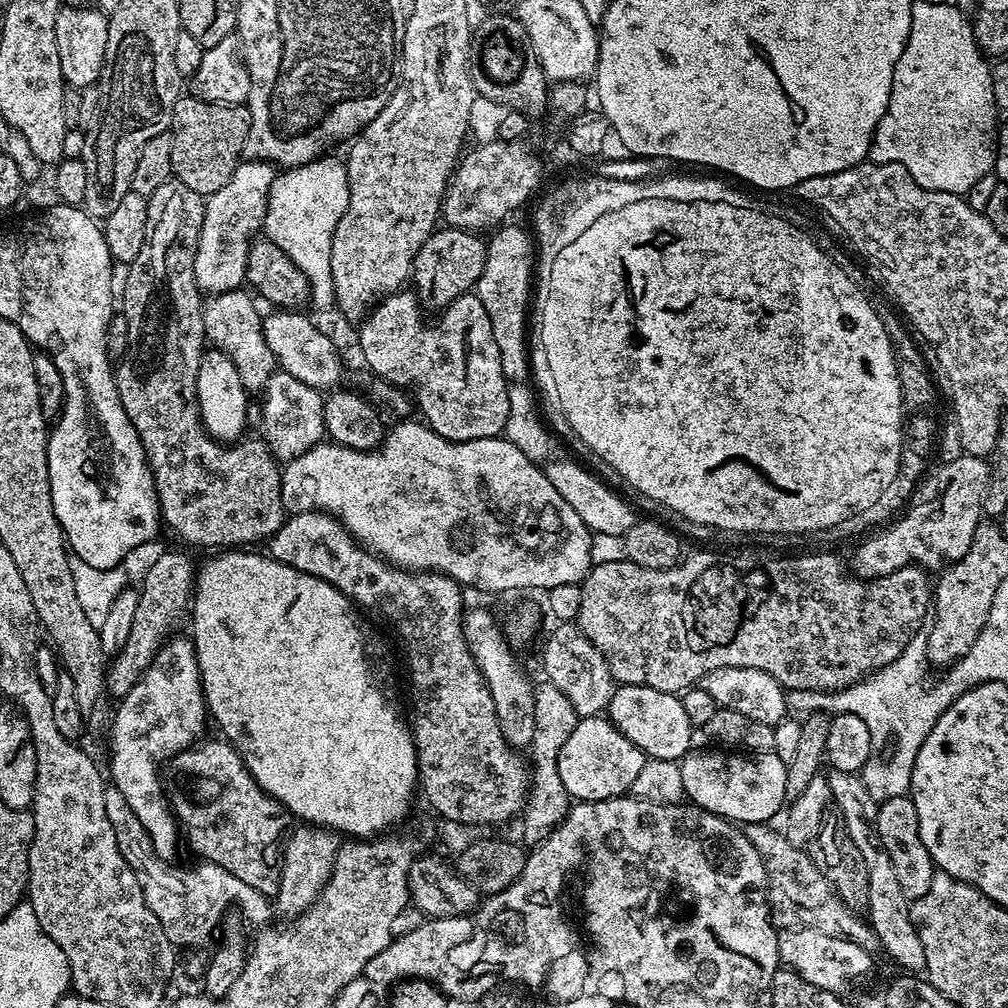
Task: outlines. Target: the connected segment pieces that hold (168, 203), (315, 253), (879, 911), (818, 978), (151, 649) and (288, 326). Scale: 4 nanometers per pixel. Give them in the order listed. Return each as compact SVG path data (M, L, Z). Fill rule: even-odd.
M175 178L158 186L151 196L148 237L142 246L142 254L138 254L138 258L126 268L128 277L124 280L122 314L128 319L129 341L124 357L115 365L114 375L122 406L148 456L148 469L156 483L163 527L188 544L220 550L225 546L252 546L255 540L267 541L283 526L286 509L280 493L282 468L263 439L221 442L209 436L200 421L196 383L206 337L202 289L194 278L194 258L198 254L205 203L205 197L185 188Z
M321 158L311 160L308 164L303 164L300 168L289 168L281 171L276 179L272 181L268 191L268 205L264 211L264 222L262 232L267 239L278 246L306 274L308 286L311 292L310 300L314 305L324 308L331 305L335 299L334 278L330 274L330 246L332 245L332 235L342 218L346 214L346 206L350 202L350 186L348 185L348 166L343 159L328 160Z
M855 772L827 773L832 804L842 814L846 822L846 830L858 846L858 854L862 854L862 862L866 862L866 882L868 883L868 907L866 919L871 924L876 943L908 974L920 974L926 969L926 950L922 950L922 938L918 938L918 930L912 921L912 909L906 894L902 894L902 886L894 875L894 864L890 862L890 854L880 845L876 836L876 810L878 801L866 790L863 775Z
M797 926L797 928L779 929L778 946L780 947L780 962L785 969L797 972L806 982L818 986L822 990L830 990L837 994L843 993L843 988L851 980L860 980L872 968L872 955L869 949L858 946L846 938L834 938L830 934L822 934L822 930L814 930Z
M164 552L149 566L144 581L138 584L138 611L134 614L130 635L126 637L126 646L122 646L122 650L111 657L106 668L106 692L109 697L119 698L126 695L134 682L142 678L165 640L177 631L176 623L183 616L185 619L189 611L197 571L197 565L192 565L191 558L184 552Z
M272 310L263 317L266 346L274 354L277 365L289 372L306 386L321 390L336 390L341 387L340 379L344 376L344 364L336 353L336 344L300 310Z

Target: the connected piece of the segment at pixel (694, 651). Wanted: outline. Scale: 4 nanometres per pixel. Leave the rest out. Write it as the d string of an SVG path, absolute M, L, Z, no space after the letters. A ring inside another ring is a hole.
M720 550L704 551L708 552L692 552L689 556L687 553L675 568L666 570L650 570L626 559L593 564L589 568L588 575L580 584L582 606L578 609L574 623L582 635L588 638L602 654L617 685L650 686L654 690L683 694L689 688L699 685L700 679L710 674L710 670L722 670L722 666L746 666L770 674L770 678L774 678L783 688L793 693L838 692L842 688L850 687L851 684L857 684L865 676L871 676L872 673L880 671L900 657L902 650L906 650L913 636L921 631L920 623L923 622L924 615L927 612L929 615L930 612L929 573L919 566L894 570L894 574L886 574L873 580L861 580L846 571L845 561L843 564L832 550L816 550L812 552L813 556L760 556L764 554L736 556L740 554L725 554Z

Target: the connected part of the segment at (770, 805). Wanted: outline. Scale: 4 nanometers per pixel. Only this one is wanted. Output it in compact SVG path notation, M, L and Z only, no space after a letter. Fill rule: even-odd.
M708 750L712 752L689 751L679 761L682 770L682 784L685 797L701 811L714 813L736 824L756 824L776 815L785 805L787 763L778 758L775 751L761 753L733 753L726 750Z

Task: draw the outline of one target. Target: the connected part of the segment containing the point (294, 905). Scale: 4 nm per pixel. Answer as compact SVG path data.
M300 826L300 829L296 833L294 832L282 844L280 885L278 894L274 897L275 911L279 915L281 912L282 915L288 916L284 918L299 916L320 897L320 892L326 886L332 873L336 852L342 843L341 837L337 833L323 826Z

